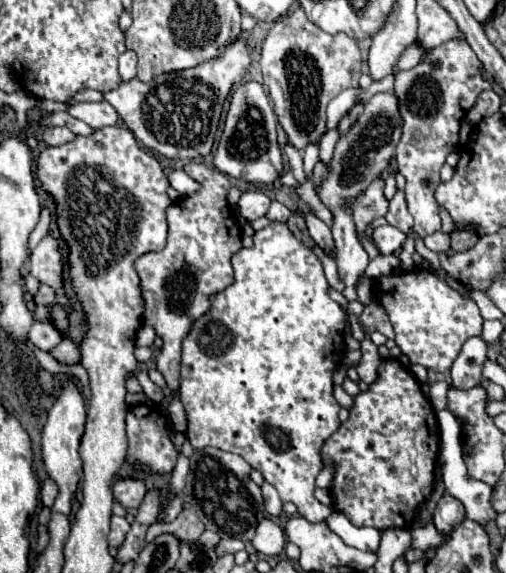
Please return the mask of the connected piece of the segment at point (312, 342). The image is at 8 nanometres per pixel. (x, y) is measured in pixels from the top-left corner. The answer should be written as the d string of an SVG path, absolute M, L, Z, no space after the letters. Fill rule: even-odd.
M272 221L268 227L262 231L254 233L254 245L250 249L240 249L238 253L232 255L232 267L234 267L234 283L226 287L224 291L216 293L210 297L212 307L194 321L192 329L182 341L182 361L180 361L180 395L178 399L182 401L186 413L188 413L188 441L192 443L194 449L204 449L204 447L216 447L222 451L236 453L244 457L246 463L250 463L252 469L262 473L262 477L274 485L280 493L282 501L292 501L298 507L300 517L304 517L310 523L320 523L326 521L328 515L332 513L332 507L326 507L314 499L314 479L322 471L322 459L320 459L320 447L322 443L340 427L338 419L338 409L340 405L336 403L332 395L332 373L340 365L342 355L344 355L344 327L348 321L348 309L338 305L328 297L328 281L324 277L322 263L316 259L316 255L302 245L292 231L288 229L286 223Z

